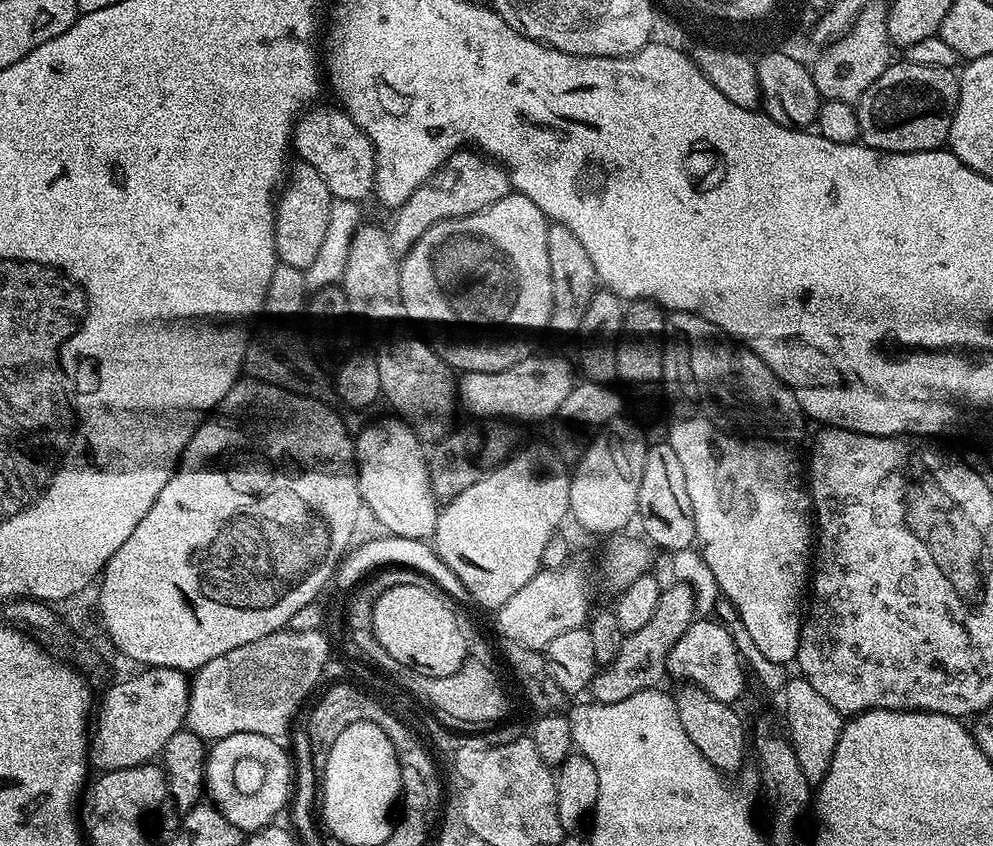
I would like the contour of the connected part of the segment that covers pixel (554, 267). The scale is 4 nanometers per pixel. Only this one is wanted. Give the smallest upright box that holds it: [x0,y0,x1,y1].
[546,223,598,336]

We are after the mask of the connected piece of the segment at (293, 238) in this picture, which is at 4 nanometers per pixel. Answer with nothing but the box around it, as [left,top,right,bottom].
[274,162,333,269]

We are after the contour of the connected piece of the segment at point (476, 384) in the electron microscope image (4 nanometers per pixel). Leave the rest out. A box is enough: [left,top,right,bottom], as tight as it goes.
[458,356,578,420]

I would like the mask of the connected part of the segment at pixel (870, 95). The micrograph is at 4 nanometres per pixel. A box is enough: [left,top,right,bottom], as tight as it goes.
[855,62,960,152]

